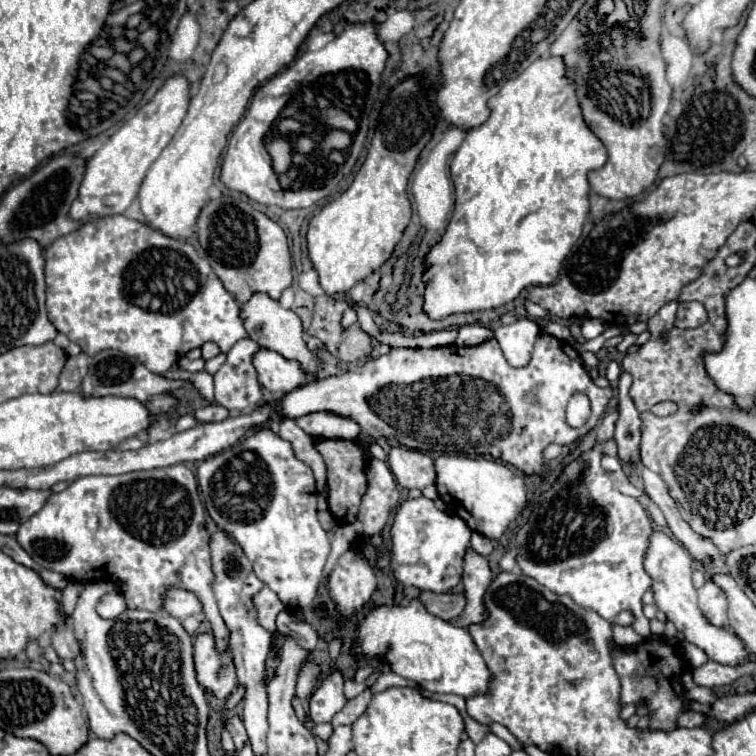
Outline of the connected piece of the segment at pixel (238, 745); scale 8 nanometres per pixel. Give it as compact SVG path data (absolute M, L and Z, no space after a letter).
M233 715L233 719L229 719L225 725L227 725L227 729L229 729L229 731L231 731L231 735L233 735L235 749L237 749L237 751L241 751L241 749L245 747L245 743L247 743L247 733L245 733L245 727L243 727L241 719L239 719L237 715Z

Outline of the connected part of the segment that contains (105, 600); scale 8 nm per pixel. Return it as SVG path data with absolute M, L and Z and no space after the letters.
M113 591L113 593L105 593L99 603L97 603L97 613L103 617L103 619L115 619L117 615L121 615L123 611L127 609L125 605L125 599L121 593Z

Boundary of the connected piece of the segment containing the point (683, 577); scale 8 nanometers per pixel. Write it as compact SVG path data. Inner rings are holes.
M655 531L651 535L651 545L645 555L645 571L653 579L653 593L655 593L655 605L667 615L669 621L685 635L685 641L697 645L707 653L707 657L715 663L721 665L731 665L737 667L749 659L745 643L727 627L717 627L707 621L707 617L701 613L697 605L697 589L693 587L691 581L691 571L693 571L693 559L689 553L685 553L683 545L665 535L663 531Z

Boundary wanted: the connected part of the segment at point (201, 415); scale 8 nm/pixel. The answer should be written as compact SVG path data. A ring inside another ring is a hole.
M217 403L213 405L207 405L207 407L201 407L195 411L195 419L199 423L211 423L211 421L223 421L229 417L229 411Z

